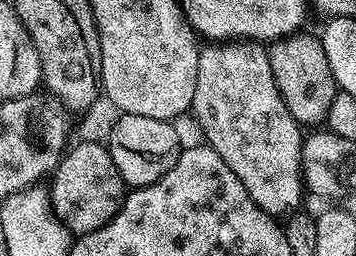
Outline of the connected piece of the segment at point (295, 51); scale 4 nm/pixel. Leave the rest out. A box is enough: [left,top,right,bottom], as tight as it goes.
[267,32,337,128]

